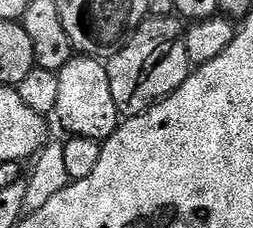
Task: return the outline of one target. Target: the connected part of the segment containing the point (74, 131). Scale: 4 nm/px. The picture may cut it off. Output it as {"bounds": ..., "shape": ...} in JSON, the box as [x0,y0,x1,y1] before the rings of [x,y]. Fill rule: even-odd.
{"bounds":[54,53,122,144],"shape":[[[77,53],[58,71],[58,104],[54,118],[55,121],[60,121],[65,135],[73,138],[86,136],[90,140],[98,140],[101,144],[119,128],[122,115],[110,93],[108,67],[101,59]]]}

